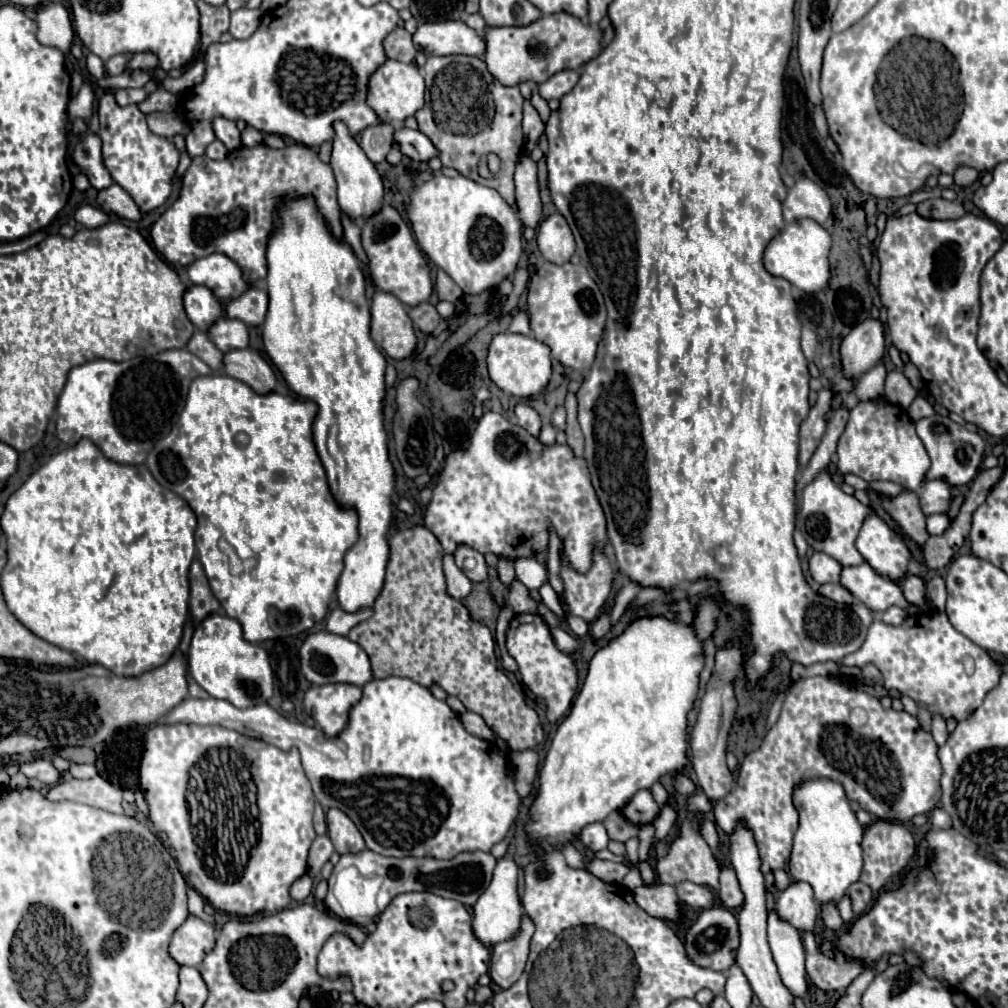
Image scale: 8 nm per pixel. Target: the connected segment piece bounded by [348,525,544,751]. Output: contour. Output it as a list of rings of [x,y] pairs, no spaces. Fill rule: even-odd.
[[[416,525],[394,533],[388,539],[388,545],[390,545],[390,557],[386,567],[386,579],[380,595],[374,601],[374,615],[368,621],[362,621],[356,627],[352,627],[348,633],[350,639],[356,641],[368,653],[374,677],[384,679],[398,675],[398,677],[408,677],[420,683],[422,687],[440,685],[448,695],[458,697],[468,711],[478,713],[486,721],[486,725],[494,731],[494,735],[502,737],[512,751],[534,749],[544,739],[538,715],[534,709],[526,705],[522,693],[514,689],[514,685],[504,675],[504,671],[498,671],[498,661],[494,655],[494,639],[488,627],[474,621],[468,609],[460,601],[448,597],[444,571],[442,571],[440,541],[436,541],[436,537],[424,525]]]

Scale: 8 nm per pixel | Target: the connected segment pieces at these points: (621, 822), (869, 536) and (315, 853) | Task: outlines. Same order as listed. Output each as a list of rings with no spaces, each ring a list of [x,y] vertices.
[[[620,811],[610,813],[602,823],[604,823],[606,831],[608,831],[608,837],[614,839],[614,841],[626,843],[626,841],[632,839],[632,837],[638,837],[638,827],[632,825],[632,823],[628,823],[628,821],[622,817]]]
[[[874,511],[868,513],[868,517],[862,523],[862,529],[856,539],[856,549],[876,573],[892,581],[898,581],[908,573],[910,551],[906,543]]]
[[[318,835],[308,853],[308,875],[316,877],[332,853],[334,853],[332,841],[326,835]]]

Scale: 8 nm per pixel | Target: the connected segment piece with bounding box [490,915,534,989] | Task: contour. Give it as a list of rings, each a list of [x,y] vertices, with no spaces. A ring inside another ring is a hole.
[[[528,915],[522,919],[520,935],[516,939],[504,941],[492,949],[490,955],[490,977],[500,989],[508,989],[524,971],[528,957],[528,943],[534,933],[534,923]]]

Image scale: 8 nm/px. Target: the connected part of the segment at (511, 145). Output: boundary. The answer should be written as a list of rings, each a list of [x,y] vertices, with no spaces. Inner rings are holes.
[[[446,55],[428,57],[424,69],[426,79],[426,103],[416,111],[418,129],[428,135],[438,149],[438,157],[444,167],[456,169],[460,175],[496,189],[502,199],[514,207],[514,165],[522,155],[522,105],[524,99],[518,87],[500,85],[486,69],[480,57]],[[496,153],[502,159],[500,175],[494,179],[482,179],[476,171],[478,159]]]

